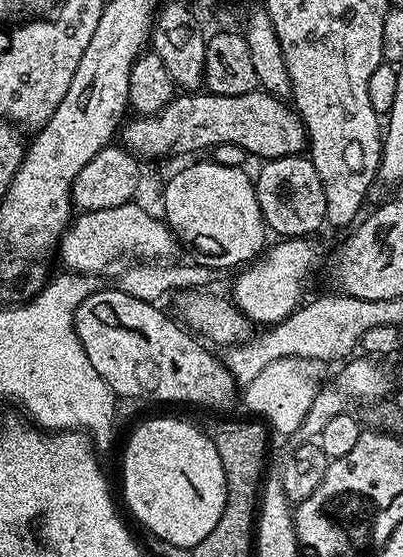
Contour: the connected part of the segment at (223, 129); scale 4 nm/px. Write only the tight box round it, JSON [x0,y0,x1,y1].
[121,89,308,161]

